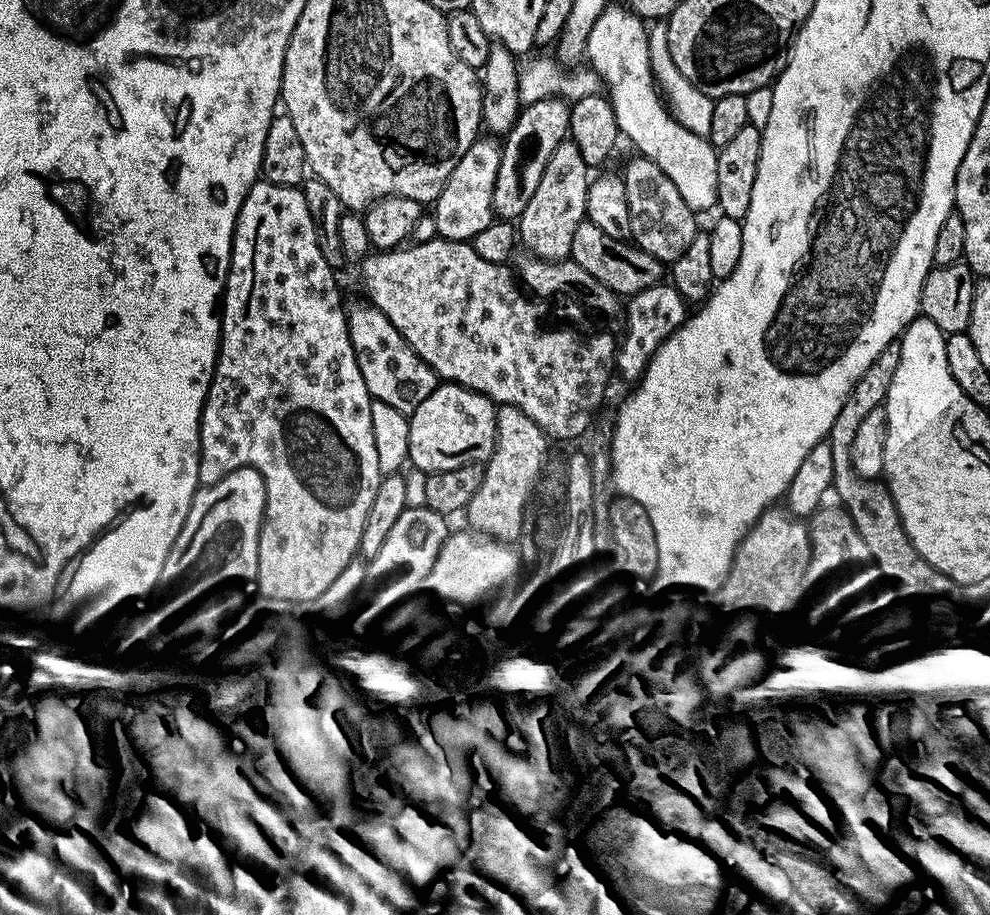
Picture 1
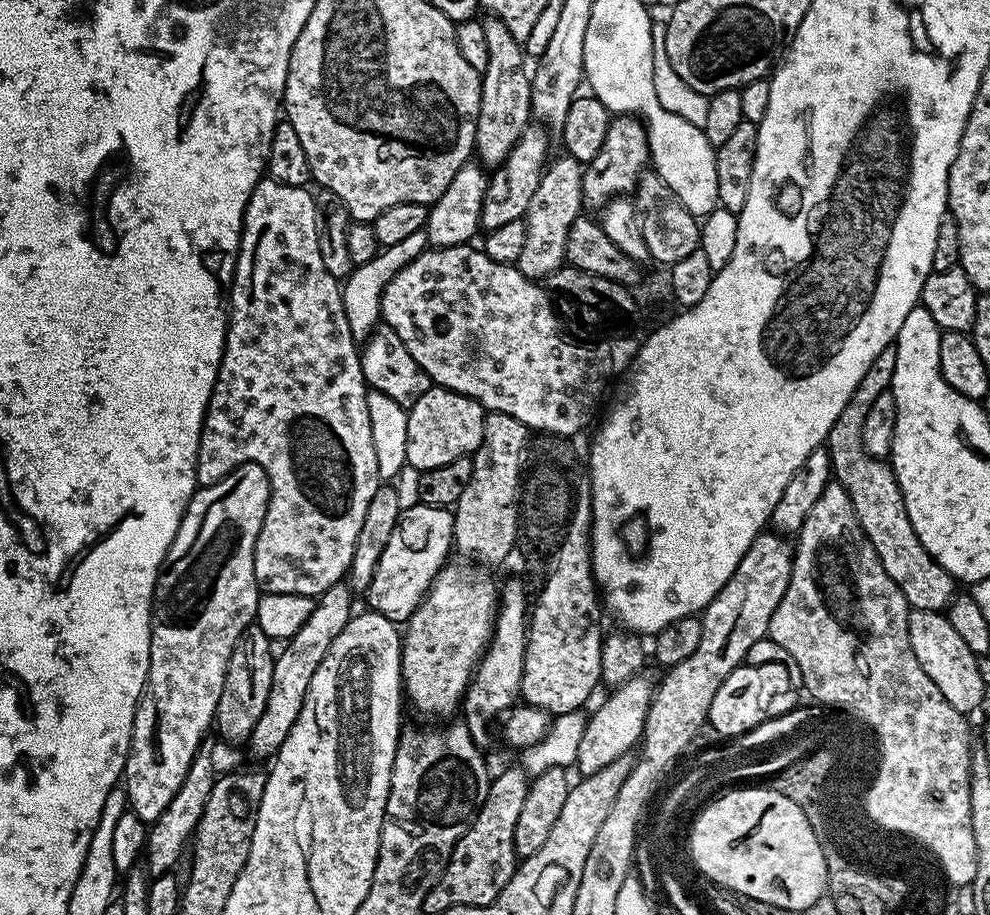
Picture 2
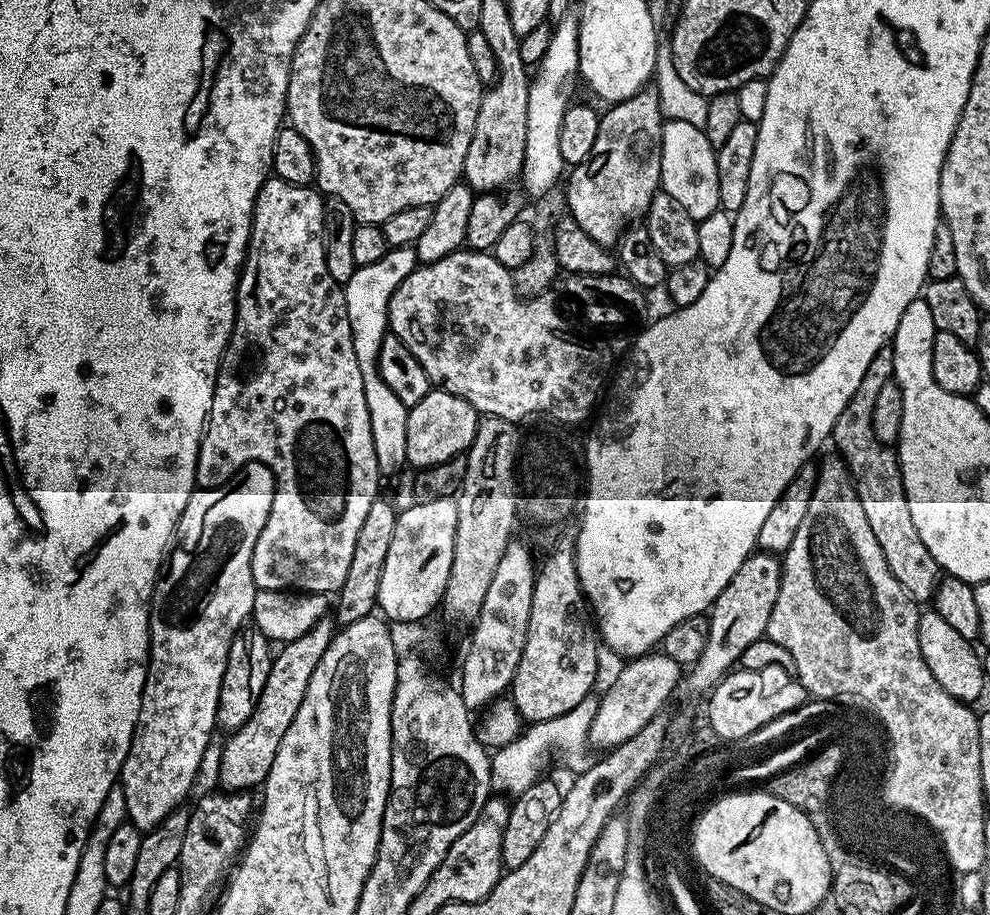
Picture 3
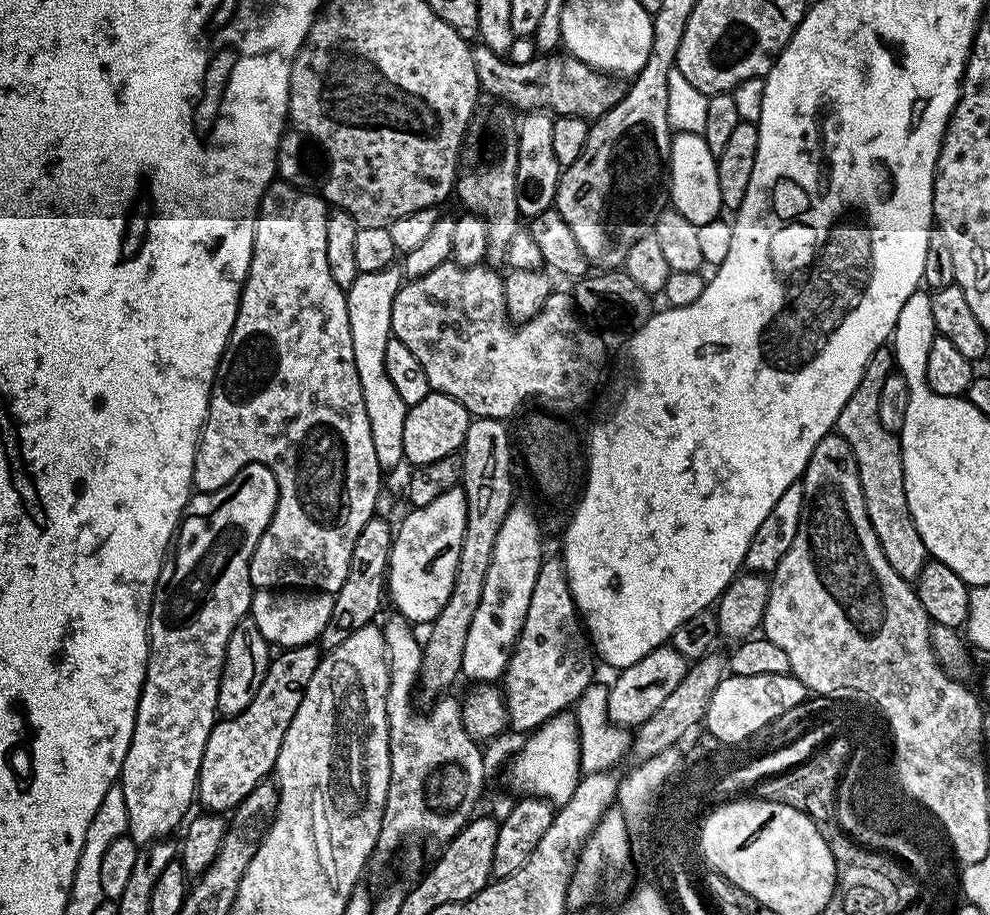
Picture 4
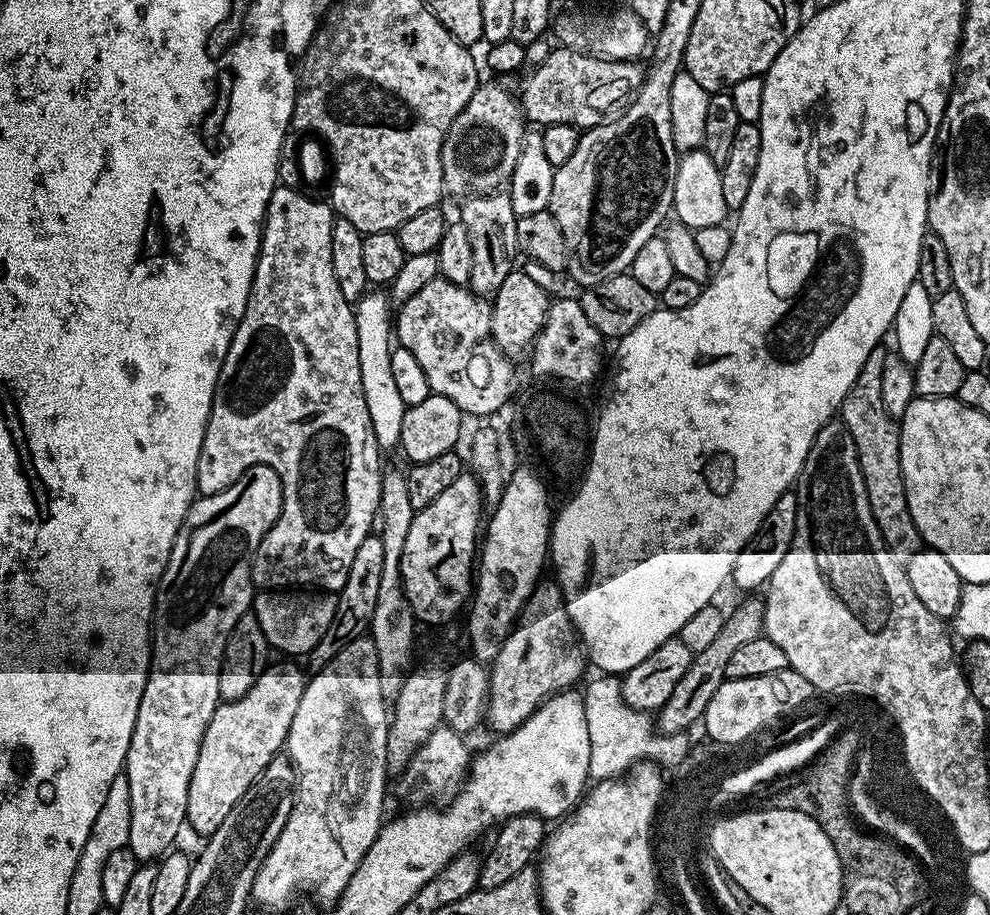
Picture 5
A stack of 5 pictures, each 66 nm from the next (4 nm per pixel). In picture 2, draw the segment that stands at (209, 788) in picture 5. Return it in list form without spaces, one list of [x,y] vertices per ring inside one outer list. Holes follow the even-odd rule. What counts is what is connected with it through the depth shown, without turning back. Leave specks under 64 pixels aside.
[[[341,582],[327,588],[318,597],[317,606],[310,618],[306,618],[302,630],[298,630],[298,634],[294,634],[292,639],[283,645],[284,653],[275,657],[270,698],[266,702],[266,710],[262,710],[262,718],[258,718],[258,726],[252,731],[252,737],[247,742],[247,747],[252,748],[254,755],[272,758],[282,746],[282,742],[286,742],[290,726],[294,726],[302,710],[310,678],[314,678],[314,670],[318,670],[322,658],[326,658],[326,650],[330,650],[334,638],[342,634],[346,622],[354,615],[352,599],[354,593],[347,583]]]

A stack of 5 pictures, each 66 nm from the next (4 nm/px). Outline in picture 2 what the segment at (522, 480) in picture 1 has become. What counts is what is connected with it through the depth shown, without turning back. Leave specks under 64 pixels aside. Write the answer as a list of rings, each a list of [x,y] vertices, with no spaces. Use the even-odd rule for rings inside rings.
[[[488,412],[484,417],[482,446],[472,456],[474,474],[470,486],[462,490],[462,498],[458,498],[452,517],[455,551],[460,551],[464,555],[461,557],[477,565],[500,564],[517,547],[520,530],[518,501],[522,473],[526,468],[524,447],[528,444],[528,436],[530,429],[518,422],[518,418],[510,418],[510,414]]]

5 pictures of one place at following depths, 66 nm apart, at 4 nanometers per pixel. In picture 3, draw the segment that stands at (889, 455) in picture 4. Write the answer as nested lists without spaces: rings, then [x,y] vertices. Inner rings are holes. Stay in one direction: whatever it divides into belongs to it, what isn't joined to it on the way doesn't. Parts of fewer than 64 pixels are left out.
[[[886,346],[878,350],[870,366],[866,366],[866,374],[862,374],[858,390],[854,390],[850,402],[846,402],[846,410],[842,410],[842,414],[838,414],[838,422],[834,422],[830,440],[836,443],[835,451],[844,459],[848,473],[852,475],[858,502],[862,502],[866,522],[870,522],[870,530],[874,530],[874,538],[886,558],[886,566],[890,566],[890,574],[898,578],[902,590],[906,590],[912,600],[928,602],[942,579],[942,569],[934,554],[926,550],[926,542],[918,538],[918,529],[914,527],[914,518],[910,514],[910,502],[906,498],[897,449],[878,442],[874,434],[874,402],[882,386],[894,379],[893,370],[894,354],[891,347]]]

